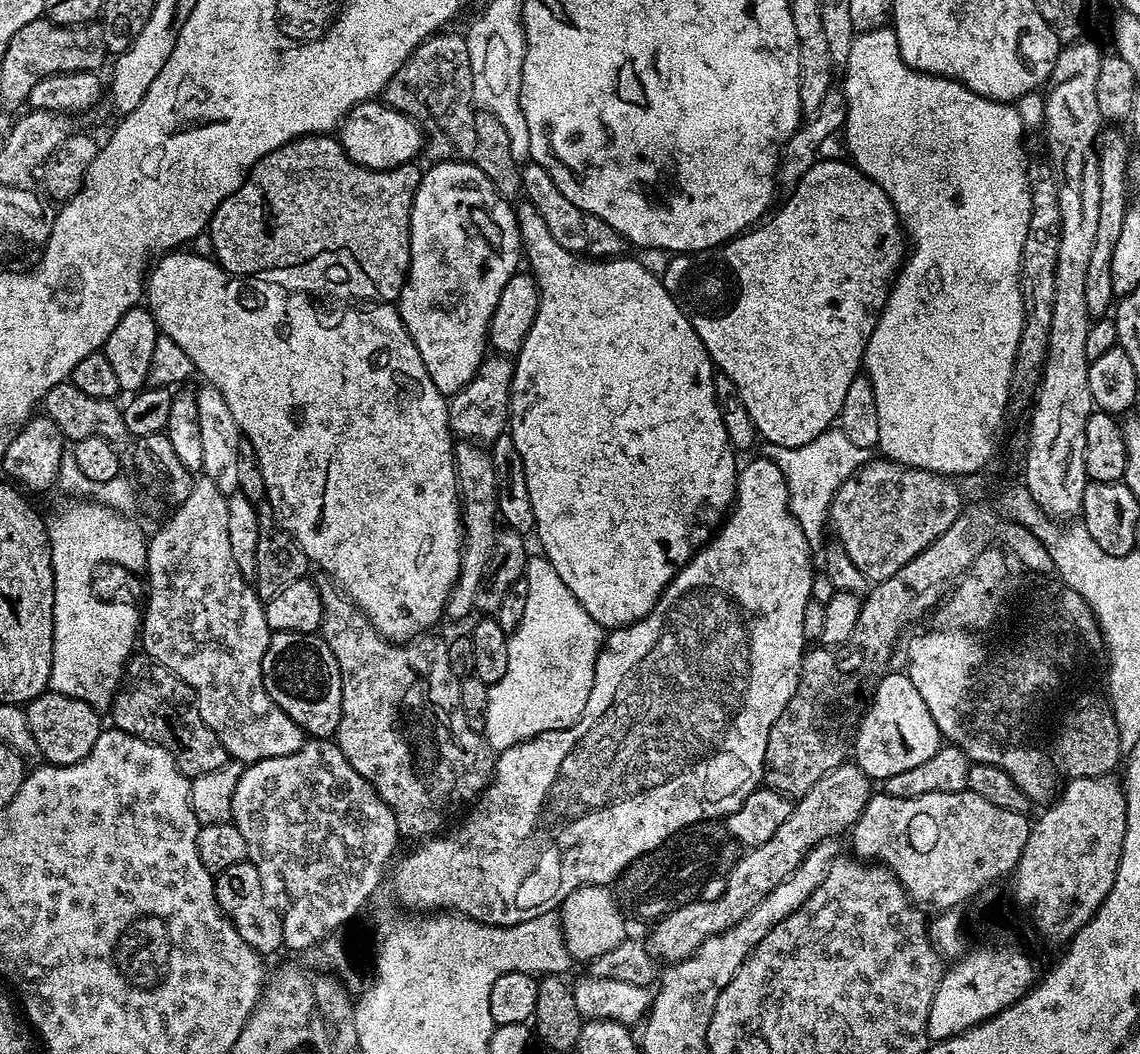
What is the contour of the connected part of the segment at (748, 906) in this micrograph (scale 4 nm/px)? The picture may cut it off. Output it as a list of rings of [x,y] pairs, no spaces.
[[[845,762],[830,770],[805,796],[799,797],[792,805],[790,818],[778,826],[774,838],[770,842],[762,842],[762,846],[747,849],[739,862],[733,866],[726,877],[726,890],[722,890],[722,898],[700,900],[682,906],[655,921],[652,933],[646,939],[648,952],[657,961],[671,966],[693,956],[714,934],[742,922],[774,886],[788,879],[788,876],[806,858],[809,850],[824,839],[839,837],[839,832],[851,829],[856,819],[862,814],[866,802],[874,794],[873,781],[854,762]]]

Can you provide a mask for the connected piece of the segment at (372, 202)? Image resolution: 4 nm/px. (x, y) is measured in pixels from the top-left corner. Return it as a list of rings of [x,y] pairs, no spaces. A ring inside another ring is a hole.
[[[335,135],[298,136],[263,156],[249,170],[242,186],[214,210],[206,229],[212,239],[214,259],[233,276],[252,278],[267,273],[264,272],[267,268],[292,270],[303,260],[312,260],[335,248],[345,248],[358,263],[369,264],[376,271],[374,291],[380,299],[399,301],[410,266],[412,203],[422,175],[418,165],[413,162],[396,168],[367,168],[348,157]]]

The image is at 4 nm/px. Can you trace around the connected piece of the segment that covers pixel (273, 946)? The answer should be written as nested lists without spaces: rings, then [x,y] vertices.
[[[245,862],[222,870],[215,881],[218,906],[236,927],[238,934],[242,934],[244,941],[264,958],[268,958],[271,952],[281,951],[284,943],[284,922],[281,913],[276,913],[268,905],[268,896],[264,893],[266,880],[260,869],[251,862]]]

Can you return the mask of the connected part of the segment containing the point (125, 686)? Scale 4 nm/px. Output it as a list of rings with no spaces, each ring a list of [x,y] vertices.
[[[136,654],[129,659],[126,679],[112,701],[110,715],[119,731],[141,736],[143,740],[166,749],[176,759],[184,776],[195,778],[210,774],[210,770],[218,770],[229,763],[226,746],[222,746],[218,734],[202,722],[192,687],[146,654]]]

